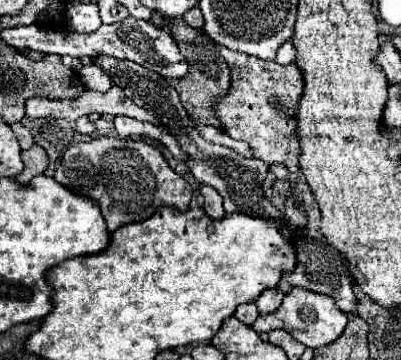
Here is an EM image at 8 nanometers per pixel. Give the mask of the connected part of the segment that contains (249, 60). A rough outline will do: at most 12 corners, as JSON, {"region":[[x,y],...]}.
{"region":[[218,48],[220,128],[252,158],[298,172],[296,64]]}

